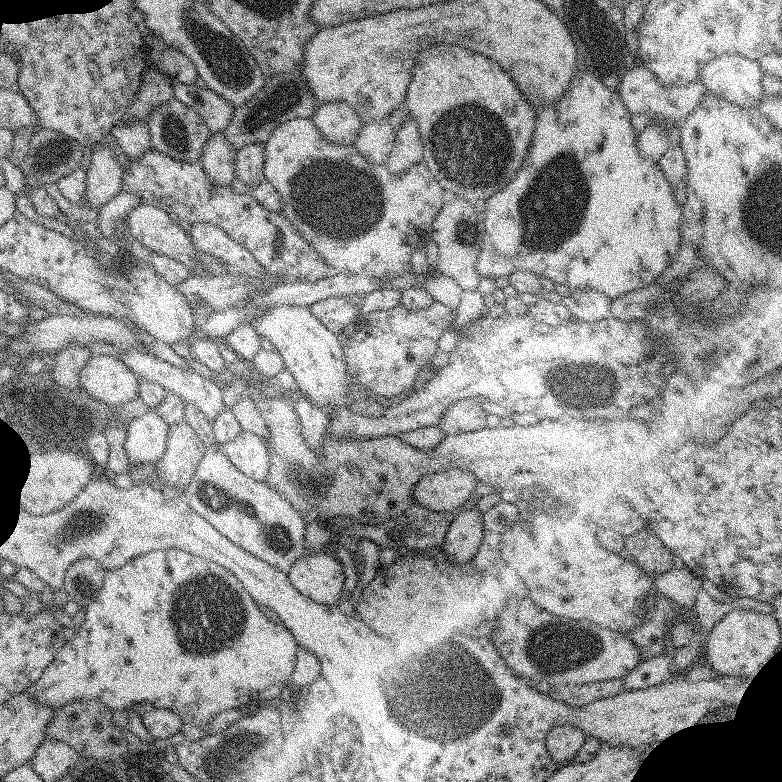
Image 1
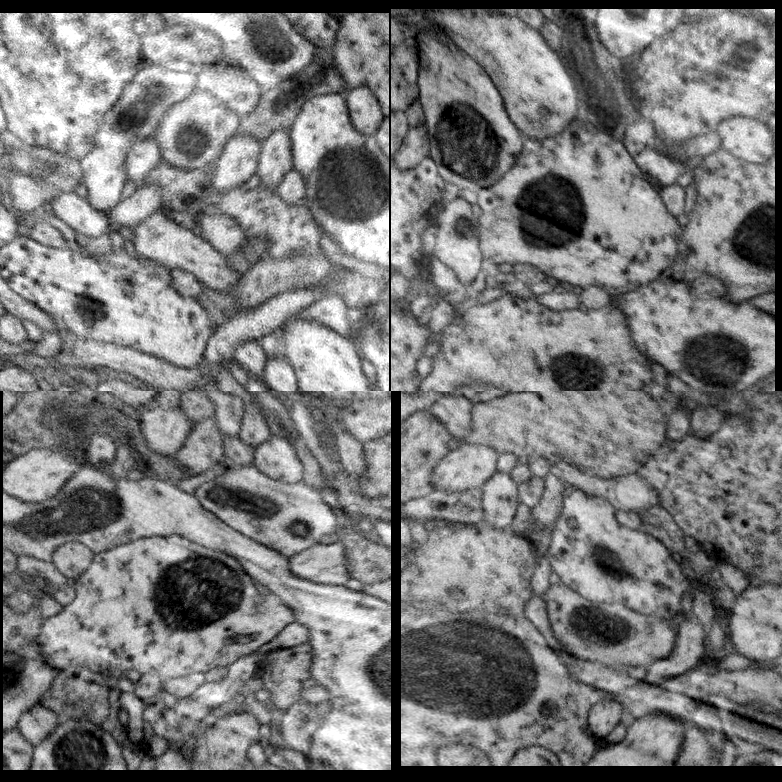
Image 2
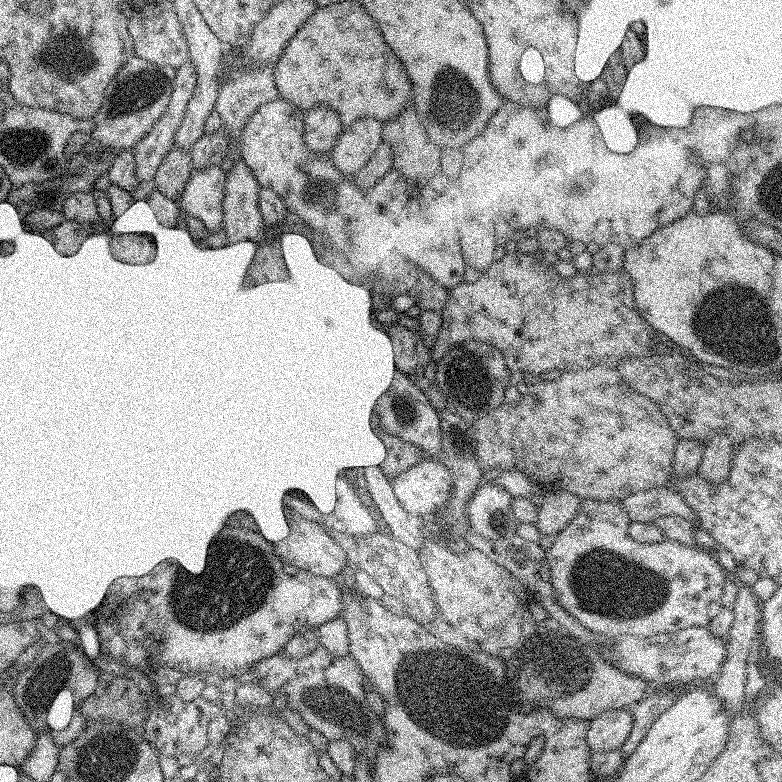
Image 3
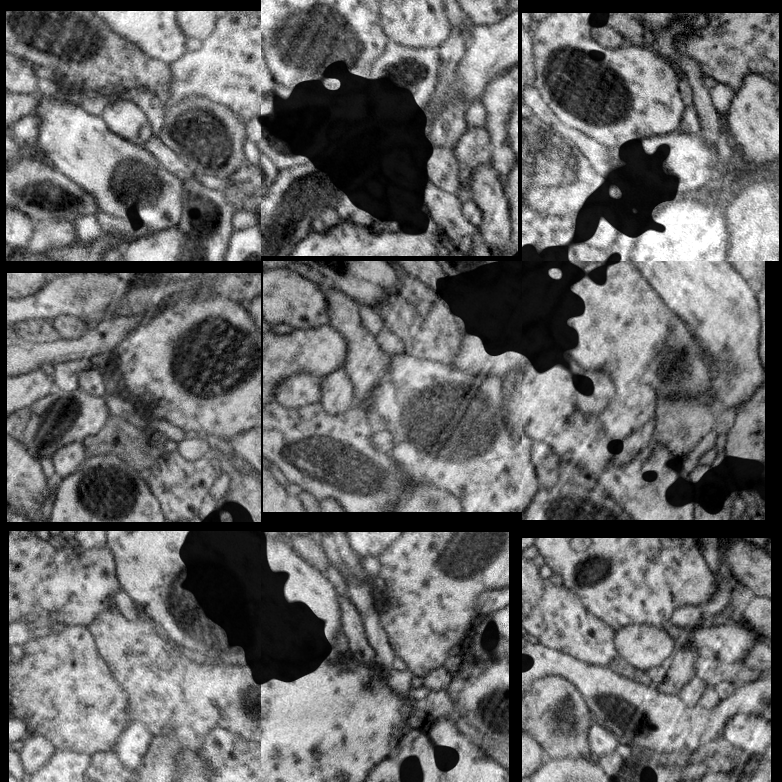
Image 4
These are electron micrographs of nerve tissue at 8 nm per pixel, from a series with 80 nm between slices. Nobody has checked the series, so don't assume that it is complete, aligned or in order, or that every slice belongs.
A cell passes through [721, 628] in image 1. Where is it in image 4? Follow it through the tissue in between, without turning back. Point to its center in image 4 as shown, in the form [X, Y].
[760, 124]

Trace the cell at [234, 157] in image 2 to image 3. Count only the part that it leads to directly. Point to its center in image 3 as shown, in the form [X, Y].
[203, 199]

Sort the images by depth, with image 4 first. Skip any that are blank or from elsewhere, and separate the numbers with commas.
4, 3, 2, 1

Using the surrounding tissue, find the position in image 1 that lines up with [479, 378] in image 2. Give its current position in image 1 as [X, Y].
[477, 387]

